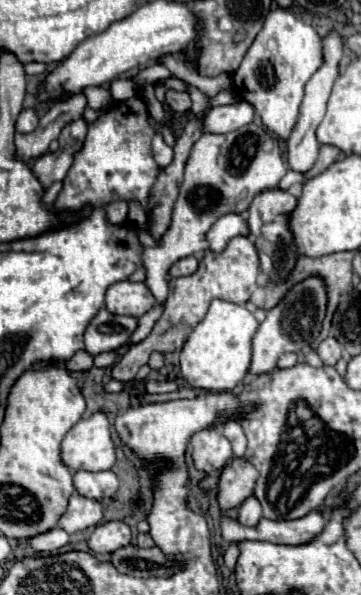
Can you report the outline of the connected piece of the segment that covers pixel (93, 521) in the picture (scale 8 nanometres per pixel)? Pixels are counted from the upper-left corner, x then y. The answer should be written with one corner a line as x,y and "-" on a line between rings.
74,494
70,498
66,512
60,516
58,526
62,530
66,530
68,534
72,534
72,532
80,532
84,528
96,526
100,522
100,518
102,518
102,502

